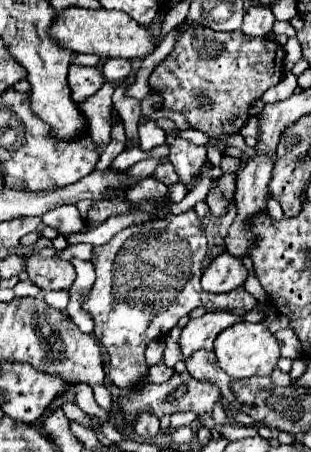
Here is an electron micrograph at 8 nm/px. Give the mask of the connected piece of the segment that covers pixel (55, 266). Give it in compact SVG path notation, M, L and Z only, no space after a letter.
M39 255L25 257L25 271L39 289L63 291L75 281L75 267L63 259L41 259Z

